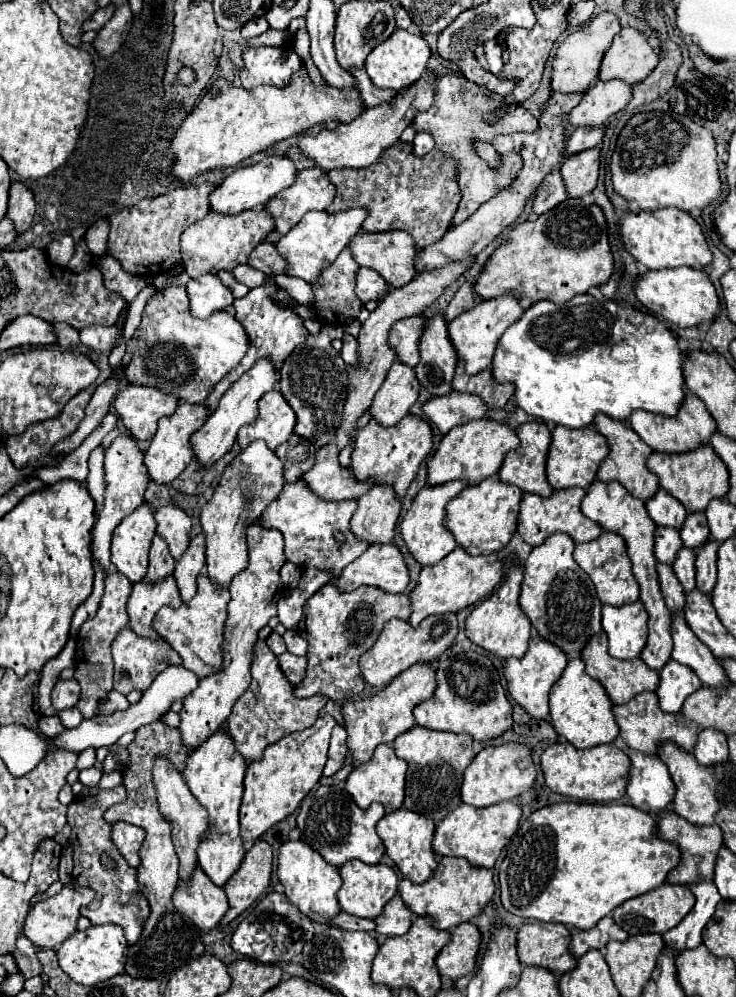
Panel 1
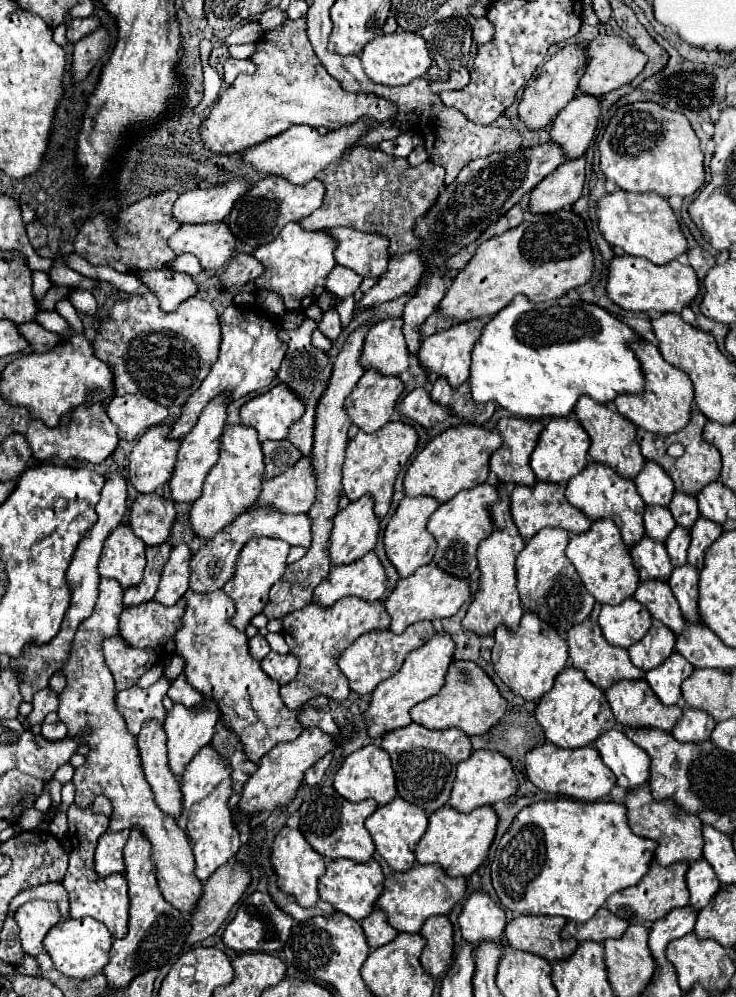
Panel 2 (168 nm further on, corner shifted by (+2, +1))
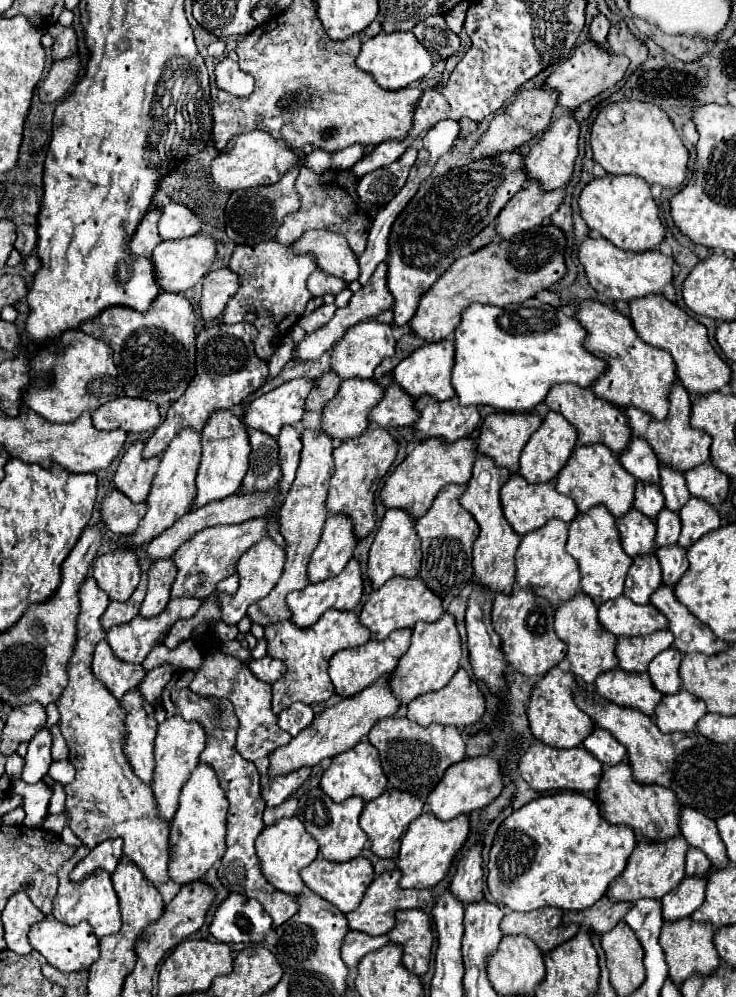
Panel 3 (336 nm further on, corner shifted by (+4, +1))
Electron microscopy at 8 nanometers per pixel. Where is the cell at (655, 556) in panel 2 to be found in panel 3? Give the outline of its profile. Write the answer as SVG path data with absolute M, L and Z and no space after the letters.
M633 508L629 510L629 514L615 518L615 522L621 534L623 550L629 556L655 552L655 522L651 518L645 518L645 514Z

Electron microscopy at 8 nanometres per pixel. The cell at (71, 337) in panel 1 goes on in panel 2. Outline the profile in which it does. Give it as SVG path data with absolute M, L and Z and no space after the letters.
M25 322L25 324L21 324L21 326L19 326L19 332L29 340L31 348L33 348L35 352L53 350L53 348L59 344L59 340L61 340L59 334L45 330L45 328L43 328L41 324L37 324L37 322Z

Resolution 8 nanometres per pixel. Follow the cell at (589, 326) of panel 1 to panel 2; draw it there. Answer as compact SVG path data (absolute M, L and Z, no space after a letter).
M517 296L487 322L479 342L475 342L469 376L471 394L475 402L495 400L511 414L533 420L545 416L567 418L575 412L581 396L591 396L599 404L611 404L621 394L643 394L645 380L641 362L633 352L635 342L641 342L641 336L629 324L597 304L571 300L569 296L533 304L529 298Z

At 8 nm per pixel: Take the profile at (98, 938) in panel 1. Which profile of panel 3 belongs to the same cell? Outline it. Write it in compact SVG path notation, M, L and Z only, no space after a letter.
M45 918L31 926L27 938L29 938L29 944L41 956L45 956L51 966L55 966L61 972L87 970L99 958L99 940L95 938L95 934L87 922L81 922L77 926L65 926L63 922L57 922L55 918Z

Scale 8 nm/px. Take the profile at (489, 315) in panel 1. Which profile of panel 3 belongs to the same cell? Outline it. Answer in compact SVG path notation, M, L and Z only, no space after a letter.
M441 340L433 344L425 344L417 348L411 356L401 360L393 368L393 380L401 386L405 394L409 394L413 400L419 396L431 396L437 402L449 400L455 396L455 390L451 386L451 368L453 368L453 340Z

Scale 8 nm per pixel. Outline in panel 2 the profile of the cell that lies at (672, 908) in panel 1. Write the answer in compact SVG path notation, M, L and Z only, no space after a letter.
M651 864L649 868L649 874L637 884L637 886L631 886L631 888L625 888L621 892L615 892L605 908L615 914L617 918L623 918L625 922L629 924L653 924L657 920L661 920L665 914L669 914L671 910L675 908L683 908L689 904L689 890L687 890L687 884L685 884L685 874L687 874L687 864L677 864L677 866L669 866L669 868L663 868L659 864Z

